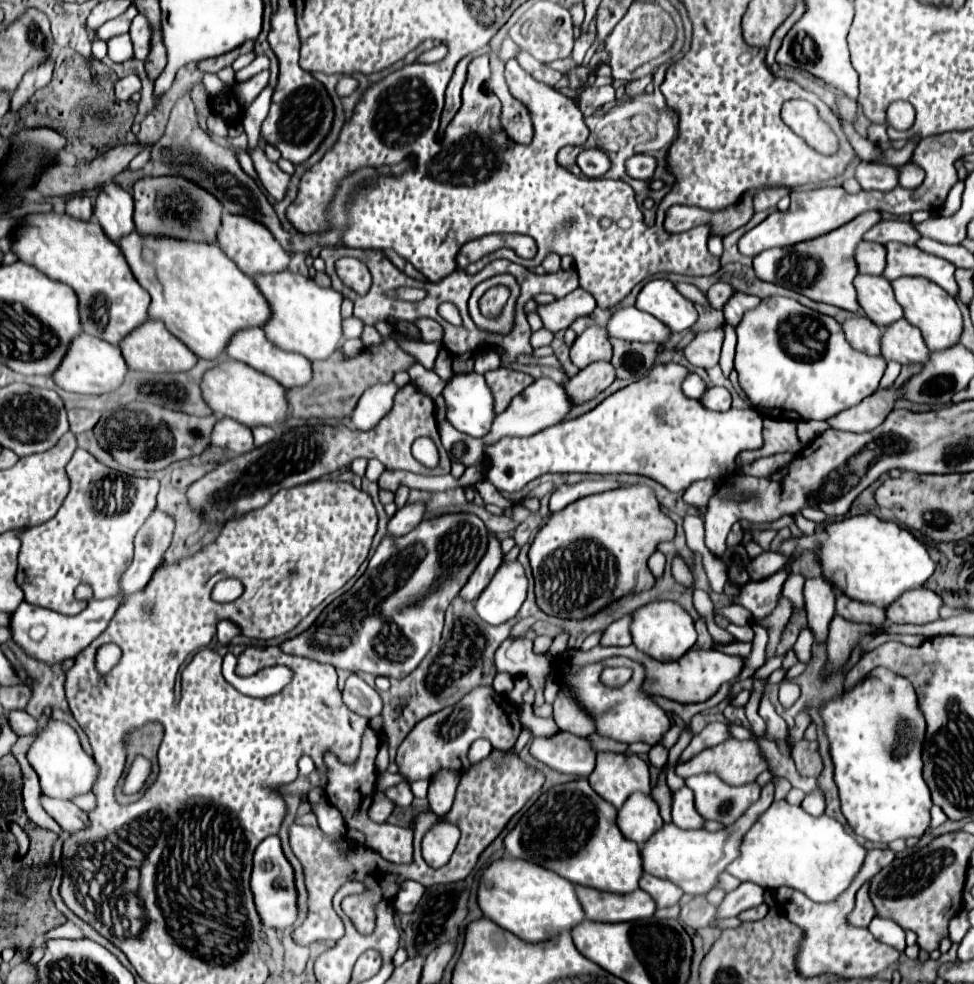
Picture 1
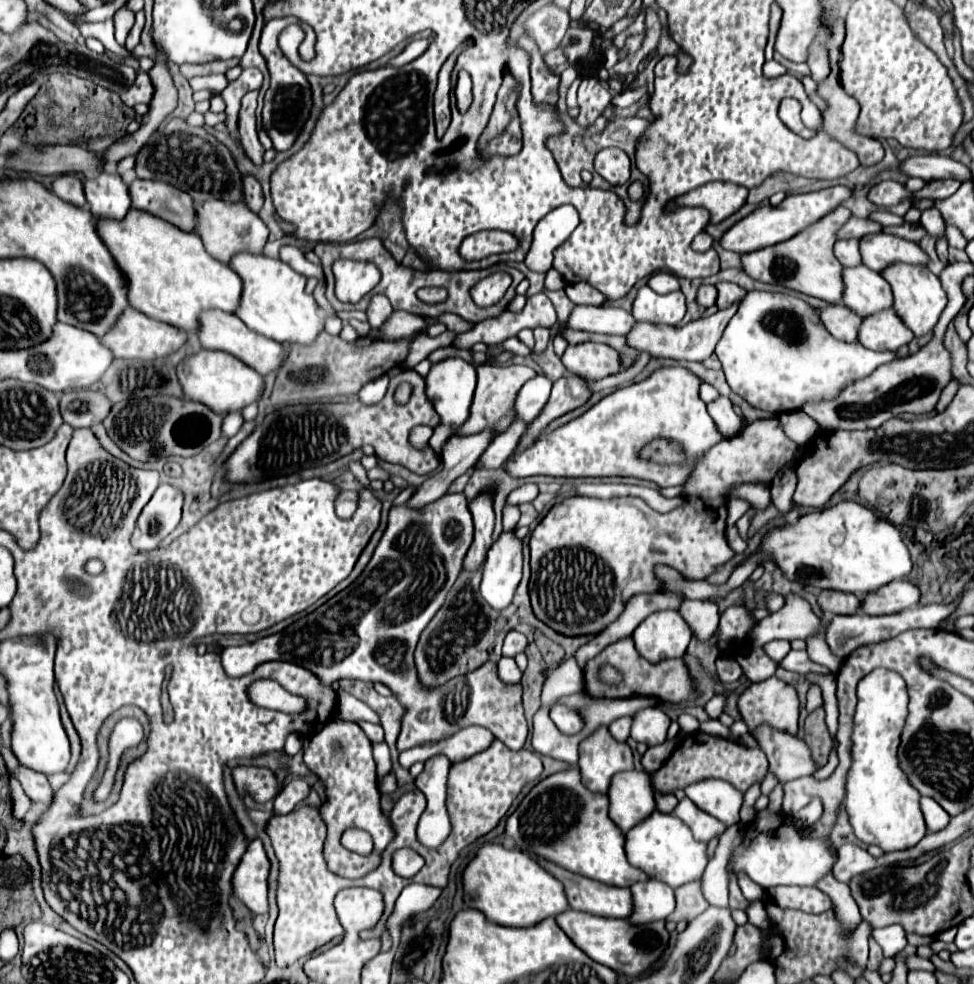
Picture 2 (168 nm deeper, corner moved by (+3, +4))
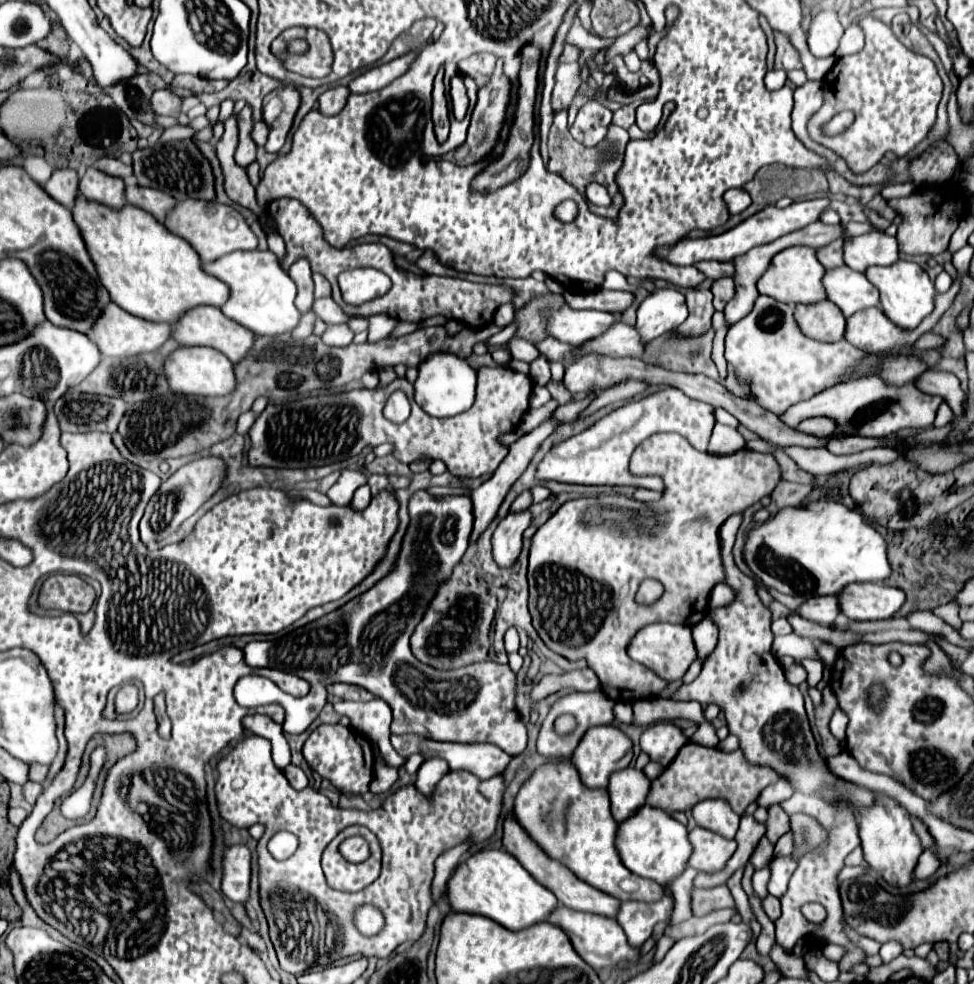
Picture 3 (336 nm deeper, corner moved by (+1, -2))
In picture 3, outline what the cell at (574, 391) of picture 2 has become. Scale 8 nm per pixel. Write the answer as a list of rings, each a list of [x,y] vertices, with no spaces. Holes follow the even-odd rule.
[[[551,415],[547,421],[543,421],[539,427],[535,427],[531,433],[527,433],[527,435],[523,435],[521,439],[517,439],[515,443],[511,443],[511,447],[509,447],[509,455],[501,461],[501,465],[499,465],[497,471],[491,475],[491,479],[487,479],[483,485],[479,485],[477,489],[471,491],[473,515],[475,515],[475,527],[473,527],[473,533],[471,533],[471,541],[479,539],[479,535],[483,535],[483,531],[491,525],[491,521],[495,519],[497,509],[499,509],[499,505],[503,503],[505,495],[509,493],[511,485],[521,477],[521,473],[523,473],[523,471],[527,469],[527,465],[531,463],[533,455],[539,451],[541,443],[543,443],[543,441],[545,441],[545,439],[547,439],[547,437],[549,437],[557,427],[559,427],[559,421]]]

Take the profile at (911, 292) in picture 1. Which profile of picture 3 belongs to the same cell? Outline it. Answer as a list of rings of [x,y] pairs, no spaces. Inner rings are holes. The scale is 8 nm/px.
[[[897,261],[889,267],[869,267],[867,279],[879,289],[881,305],[887,317],[901,329],[915,329],[935,309],[935,287],[923,267],[911,261]]]

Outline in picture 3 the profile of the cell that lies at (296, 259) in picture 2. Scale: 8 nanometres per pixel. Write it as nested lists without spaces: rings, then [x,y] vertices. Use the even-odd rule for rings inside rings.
[[[272,232],[268,234],[267,243],[268,248],[275,253],[279,262],[281,262],[286,254],[286,247],[283,238],[277,232]]]

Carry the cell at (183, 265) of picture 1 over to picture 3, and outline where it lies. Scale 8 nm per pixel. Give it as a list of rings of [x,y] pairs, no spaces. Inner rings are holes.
[[[83,195],[77,197],[71,211],[103,287],[111,293],[111,301],[127,313],[153,323],[175,325],[191,307],[223,307],[229,299],[229,287],[203,271],[197,251],[185,239],[165,229],[151,213],[129,205],[111,211],[83,199]]]

